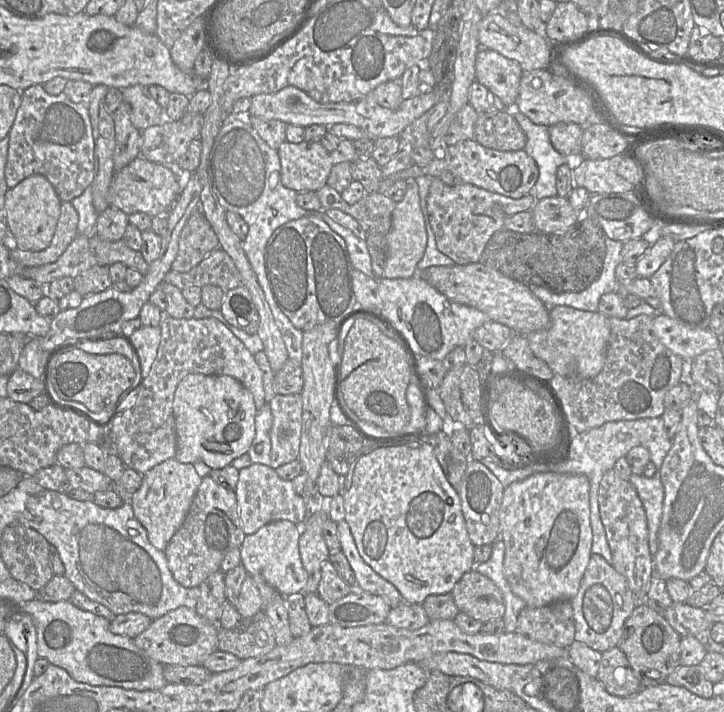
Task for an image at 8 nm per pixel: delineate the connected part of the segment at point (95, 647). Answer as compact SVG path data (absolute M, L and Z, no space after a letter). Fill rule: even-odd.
M34 599L18 606L15 611L25 612L33 618L37 633L38 657L45 658L51 664L63 668L77 682L138 691L157 690L167 684L163 675L163 664L147 656L134 644L132 638L112 633L109 629L110 622L106 618L81 610L69 600L45 602Z

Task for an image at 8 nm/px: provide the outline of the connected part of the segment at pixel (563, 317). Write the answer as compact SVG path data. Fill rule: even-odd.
M567 306L549 309L549 324L540 331L524 335L533 354L547 363L554 374L562 376L597 376L606 359L610 338L608 317L597 312L586 312Z

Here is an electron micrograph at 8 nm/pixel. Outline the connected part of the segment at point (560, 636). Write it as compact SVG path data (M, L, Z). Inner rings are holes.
M568 600L541 607L525 607L517 618L516 630L532 640L568 648L574 642L573 608Z

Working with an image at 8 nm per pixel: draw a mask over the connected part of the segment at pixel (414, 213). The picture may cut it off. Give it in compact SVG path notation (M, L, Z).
M414 178L406 179L406 182L406 193L404 198L395 205L392 212L391 228L386 237L386 260L383 277L387 279L416 276L418 274L417 264L422 259L427 245L427 232L420 208L418 185Z

